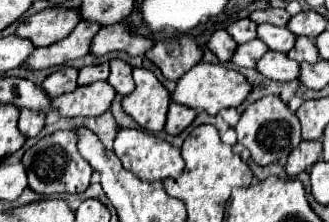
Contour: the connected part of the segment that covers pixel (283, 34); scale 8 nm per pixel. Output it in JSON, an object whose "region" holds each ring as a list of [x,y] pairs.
{"region":[[[261,23],[257,29],[257,37],[271,49],[289,53],[297,41],[297,35],[291,33],[287,27],[275,27],[271,23]]]}

